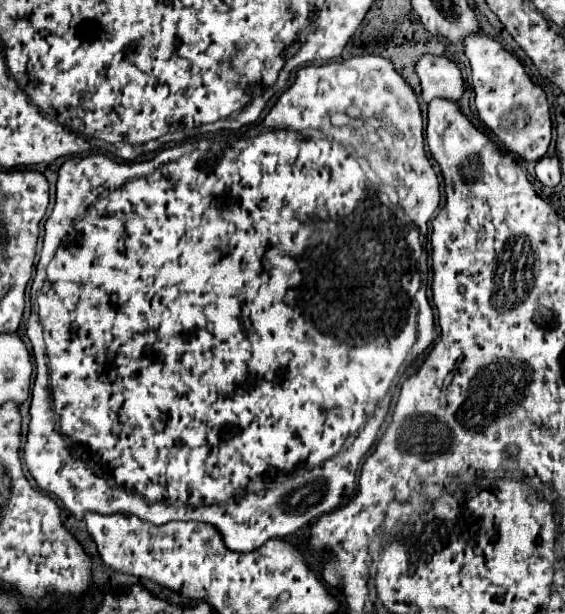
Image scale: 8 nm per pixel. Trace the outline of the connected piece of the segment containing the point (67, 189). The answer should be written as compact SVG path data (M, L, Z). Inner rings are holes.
M355 56L355 58L343 60L343 62L329 62L329 64L321 64L321 66L315 66L315 64L305 66L301 70L297 70L295 82L277 98L277 102L273 104L271 112L265 116L263 126L265 128L261 128L259 124L251 126L241 138L227 138L227 140L223 140L223 146L221 146L221 142L219 144L211 142L211 144L201 146L203 148L201 150L201 148L197 148L197 144L187 144L187 150L185 150L185 144L183 144L179 148L165 148L155 158L143 160L143 162L117 162L117 160L113 160L113 158L109 158L105 154L91 154L91 156L69 158L59 168L55 206L53 206L51 216L45 222L45 236L43 236L40 260L36 266L35 276L31 284L31 302L35 301L35 312L31 312L31 318L27 322L27 336L29 336L31 346L33 346L37 378L35 378L35 383L31 389L31 408L29 408L31 422L29 422L29 434L27 434L23 458L25 458L25 464L27 464L29 474L33 476L33 480L41 482L39 490L45 492L45 494L51 494L51 496L59 498L65 504L65 508L69 512L73 512L73 516L77 520L83 520L87 512L97 512L97 514L129 514L129 516L137 516L141 520L157 524L157 526L165 524L165 522L171 522L171 520L207 522L207 524L213 524L217 530L221 530L227 548L241 550L241 552L255 550L255 548L259 548L269 538L295 534L299 528L303 528L311 520L315 520L315 518L319 518L319 516L323 516L327 512L337 510L341 500L347 500L347 498L353 496L353 492L357 488L357 468L361 464L361 458L367 454L367 450L377 440L377 432L379 432L389 412L391 400L402 385L402 383L399 383L399 379L395 378L397 372L398 377L404 374L409 365L413 364L438 337L433 310L427 298L425 298L425 288L421 288L419 258L421 258L421 252L423 252L423 244L421 244L419 238L427 235L428 223L433 217L433 212L439 206L439 200L441 200L439 180L435 176L435 170L433 170L431 162L425 156L423 118L421 118L421 108L417 104L417 96L411 90L411 86L395 72L393 64L389 60L385 60L385 58L381 58L381 56ZM336 113L346 114L350 118L362 120L367 132L375 131L379 135L379 141L376 144L371 144L369 141L370 137L366 132L354 129L349 124L334 126L329 122L329 118ZM391 135L394 137L394 142L393 147L389 150L389 156L385 160L376 160L378 153L381 155L380 151L386 149L381 146L381 137ZM374 155L375 159L371 159L369 162L371 162L371 166L373 166L373 170L377 172L377 175L369 168L370 165L366 159L357 158L358 156ZM119 176L121 176L121 184L127 180L127 184L123 184L123 188L115 188L115 180L119 180ZM387 216L395 218L393 224L387 220Z

